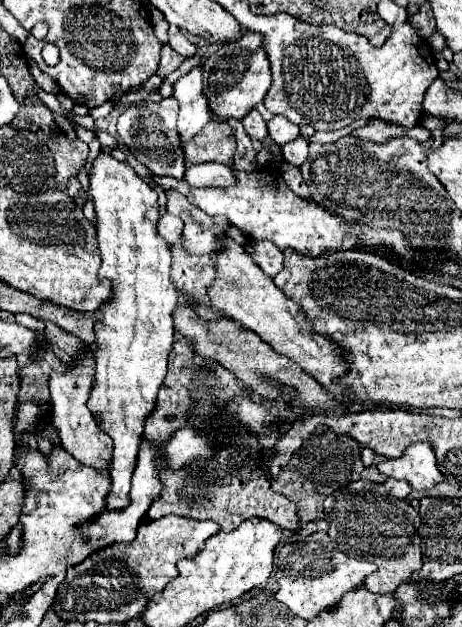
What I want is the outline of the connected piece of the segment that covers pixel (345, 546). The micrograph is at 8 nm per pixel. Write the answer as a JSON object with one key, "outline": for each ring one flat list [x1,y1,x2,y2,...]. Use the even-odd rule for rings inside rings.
{"outline":[[356,480,346,488,332,492,324,500,324,520,330,526,328,536,338,550,348,558,368,560,378,566,378,570,364,580,364,586,374,594,394,594,398,584,410,580,412,572,422,566,418,534,420,516,408,500,392,498,382,484]]}

